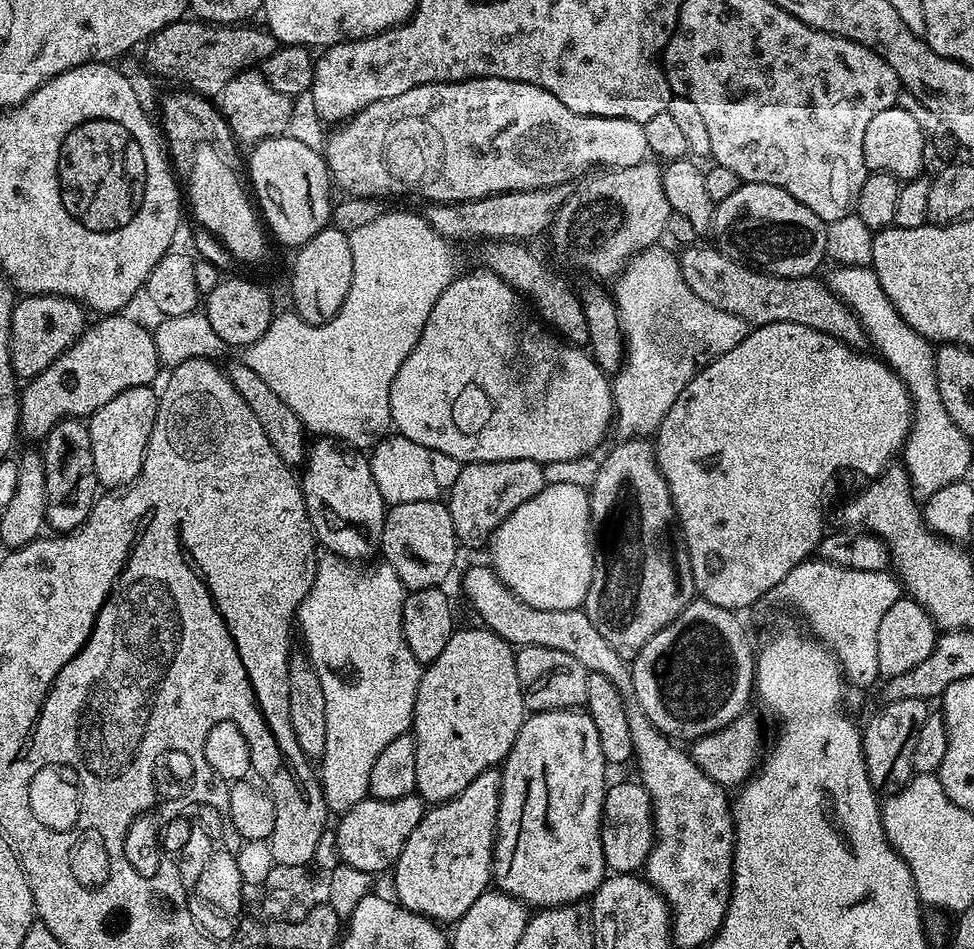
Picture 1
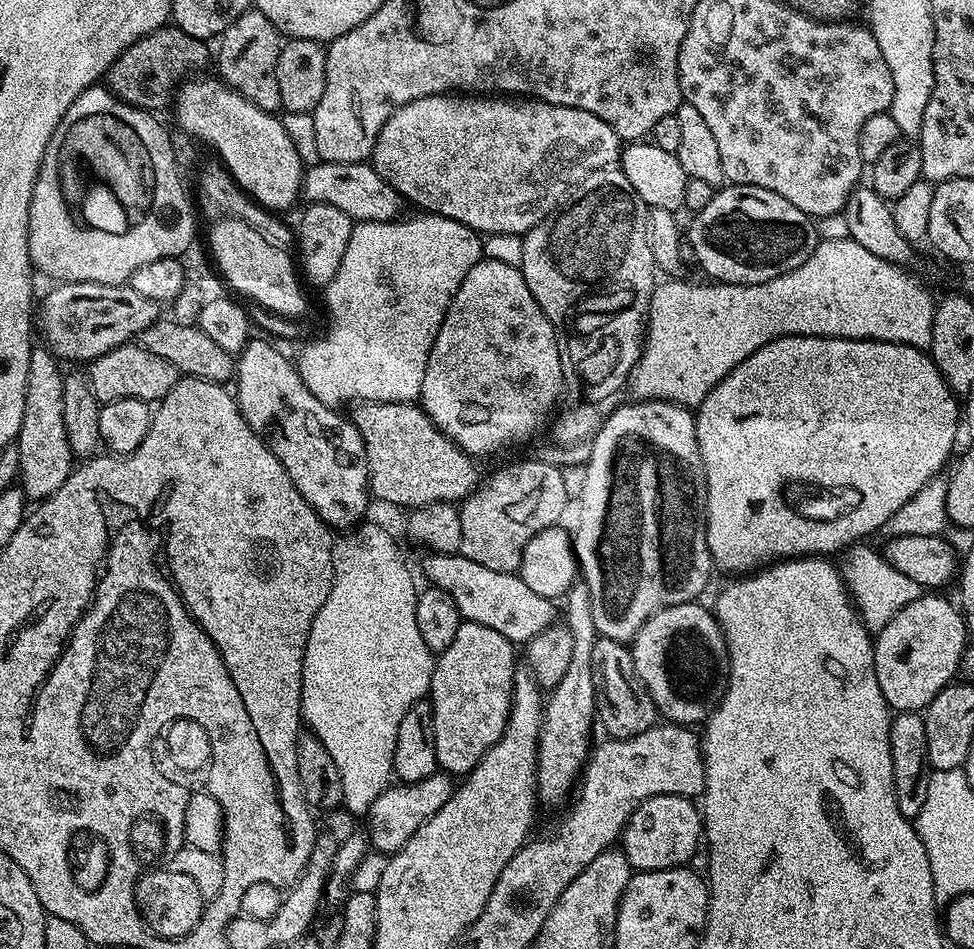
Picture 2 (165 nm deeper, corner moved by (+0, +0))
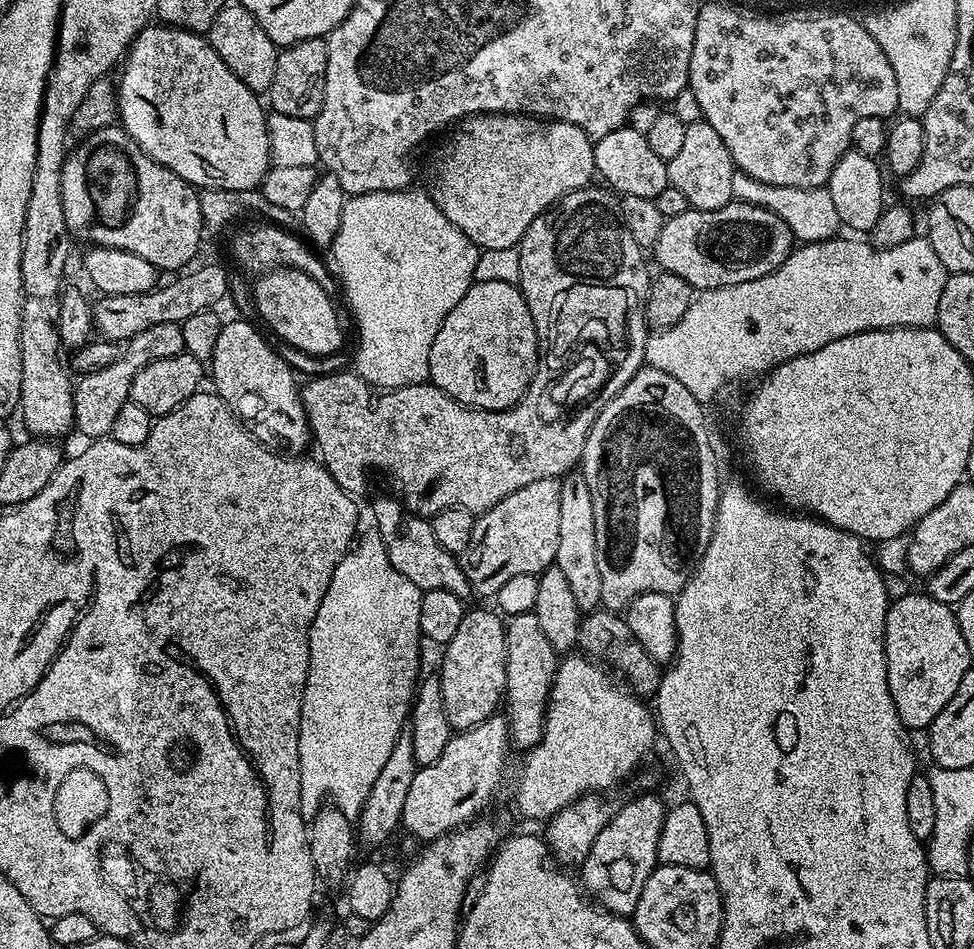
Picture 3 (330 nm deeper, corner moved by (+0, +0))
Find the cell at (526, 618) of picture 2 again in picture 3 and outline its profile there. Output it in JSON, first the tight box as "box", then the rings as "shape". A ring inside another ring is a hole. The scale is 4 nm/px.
{"box":[372,496,473,598],"shape":[[[380,496],[372,504],[372,512],[376,515],[374,531],[382,538],[386,546],[386,558],[390,558],[390,566],[410,578],[414,586],[418,586],[421,593],[430,590],[450,590],[450,594],[458,594],[462,598],[473,595],[470,582],[466,574],[460,569],[460,561],[455,555],[442,546],[438,546],[438,538],[434,538],[431,519],[415,514],[409,515],[408,524],[404,524],[406,509],[399,499],[392,496]]]}

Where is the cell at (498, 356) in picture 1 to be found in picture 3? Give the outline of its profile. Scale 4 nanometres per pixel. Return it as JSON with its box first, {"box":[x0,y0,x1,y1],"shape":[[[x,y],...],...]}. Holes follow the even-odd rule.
{"box":[428,279,542,412],"shape":[[[477,279],[468,287],[466,294],[462,294],[462,302],[458,302],[458,306],[446,314],[434,338],[434,346],[430,346],[428,375],[431,383],[437,384],[443,392],[450,394],[450,398],[467,408],[479,408],[482,412],[503,412],[505,408],[513,408],[520,403],[541,364],[542,353],[534,318],[519,287],[508,280]]]}

